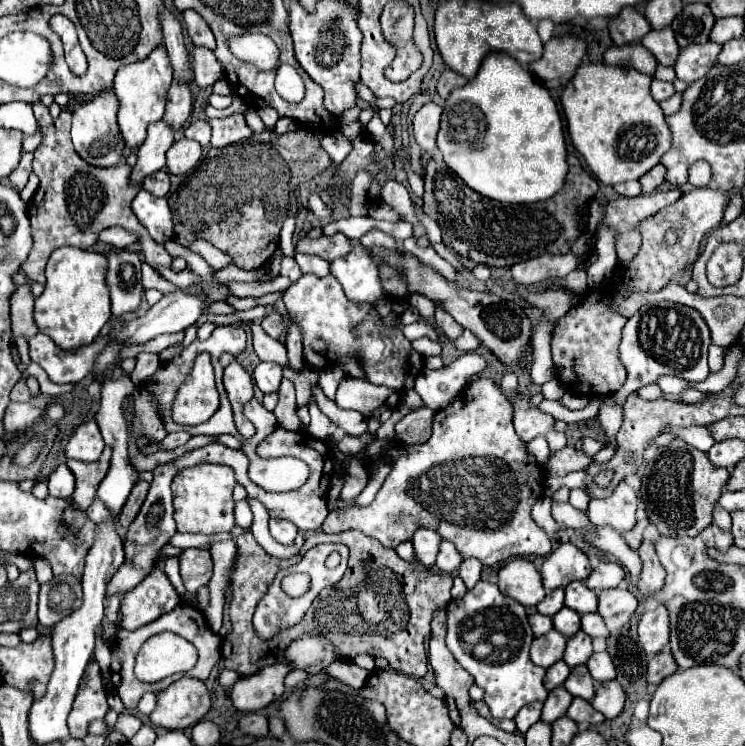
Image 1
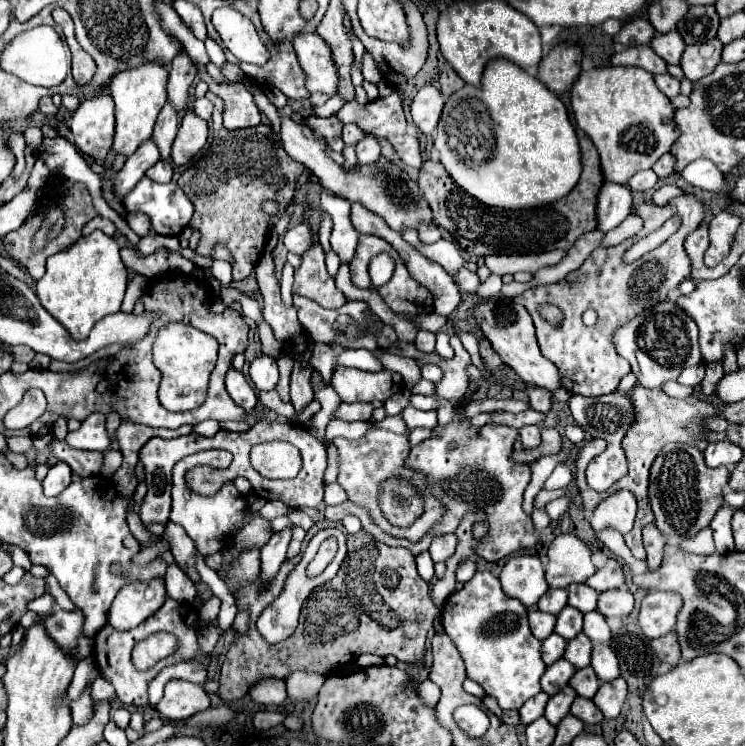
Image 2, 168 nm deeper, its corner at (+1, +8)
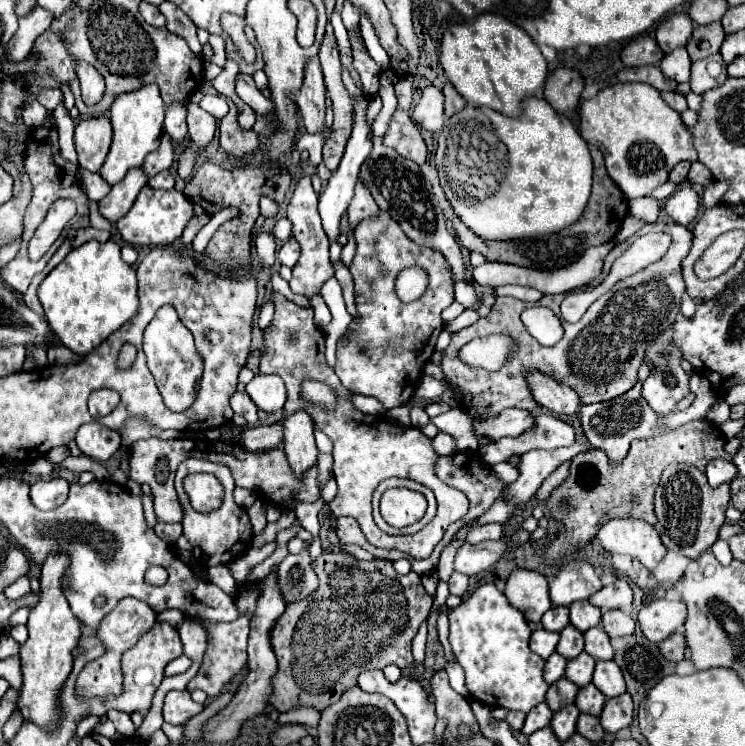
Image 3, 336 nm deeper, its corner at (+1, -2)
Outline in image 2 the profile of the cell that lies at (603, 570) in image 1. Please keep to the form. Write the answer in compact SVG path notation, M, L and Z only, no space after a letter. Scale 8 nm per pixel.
M607 560L607 564L597 570L589 580L587 584L597 590L597 592L605 592L605 590L611 590L611 588L621 588L625 584L625 578L623 578L623 568L617 560Z

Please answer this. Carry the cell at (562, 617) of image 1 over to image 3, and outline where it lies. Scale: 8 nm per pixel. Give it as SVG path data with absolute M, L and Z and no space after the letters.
M571 624L561 632L561 640L557 644L557 652L571 660L575 656L579 656L583 652L583 634L577 632L577 628L573 628Z

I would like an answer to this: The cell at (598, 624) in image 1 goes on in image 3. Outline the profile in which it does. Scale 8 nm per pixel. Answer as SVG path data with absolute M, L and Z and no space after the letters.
M601 626L585 632L585 652L595 660L613 660L613 648L609 636Z

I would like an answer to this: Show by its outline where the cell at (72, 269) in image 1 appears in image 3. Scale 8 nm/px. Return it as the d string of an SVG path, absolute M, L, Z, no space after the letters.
M89 240L71 250L65 260L41 282L39 300L55 338L75 354L89 354L115 330L139 312L135 268L121 260L121 248L109 240L105 244Z

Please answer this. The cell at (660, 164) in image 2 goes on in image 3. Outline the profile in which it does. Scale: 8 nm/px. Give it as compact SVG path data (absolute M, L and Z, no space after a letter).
M681 162L681 164L677 164L677 166L673 168L673 172L671 172L669 180L671 180L671 182L675 182L675 184L683 184L683 182L685 182L685 178L687 178L689 168L691 168L691 162Z

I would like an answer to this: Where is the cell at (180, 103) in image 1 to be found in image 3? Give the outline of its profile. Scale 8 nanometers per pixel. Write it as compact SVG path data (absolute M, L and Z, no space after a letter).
M163 136L161 138L161 146L157 148L157 152L151 152L147 158L145 158L145 164L143 164L143 172L151 178L155 174L159 174L161 170L167 170L171 168L173 164L173 142Z

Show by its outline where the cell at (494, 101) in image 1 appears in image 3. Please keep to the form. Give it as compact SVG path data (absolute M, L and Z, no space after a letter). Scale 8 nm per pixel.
M539 98L525 100L525 112L517 118L503 116L481 106L467 106L445 122L435 152L441 188L463 224L483 240L525 240L571 226L583 214L593 184L593 162L587 142L571 120Z

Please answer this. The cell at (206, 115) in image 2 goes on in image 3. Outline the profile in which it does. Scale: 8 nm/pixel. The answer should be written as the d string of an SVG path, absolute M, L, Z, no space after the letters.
M203 96L201 98L201 102L199 102L199 106L201 108L205 108L207 112L211 112L217 120L221 120L227 112L229 112L229 106L227 106L227 100L225 100L225 96Z

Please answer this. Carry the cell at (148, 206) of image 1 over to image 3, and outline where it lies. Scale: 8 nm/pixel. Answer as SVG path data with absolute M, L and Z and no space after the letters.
M145 186L139 192L129 214L123 216L121 222L117 222L117 230L125 242L135 246L169 246L183 234L183 228L191 216L193 216L193 202L189 202L181 192L153 190L151 186Z

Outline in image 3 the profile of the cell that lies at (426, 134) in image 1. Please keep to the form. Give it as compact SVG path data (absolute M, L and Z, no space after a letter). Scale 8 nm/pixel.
M427 86L419 104L413 110L413 120L429 132L441 130L445 116L443 116L443 92L435 86Z

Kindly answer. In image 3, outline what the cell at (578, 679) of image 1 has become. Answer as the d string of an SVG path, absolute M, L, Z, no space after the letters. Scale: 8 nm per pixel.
M587 684L585 688L579 690L577 694L577 700L575 700L575 706L585 712L585 714L591 714L591 716L599 716L603 706L605 706L605 696L593 686L593 684Z

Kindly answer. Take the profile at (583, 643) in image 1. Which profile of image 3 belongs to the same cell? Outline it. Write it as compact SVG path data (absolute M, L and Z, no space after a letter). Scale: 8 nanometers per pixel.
M581 652L577 658L567 662L565 678L571 680L573 684L577 684L579 688L583 688L583 686L587 686L591 682L593 668L595 668L595 660L587 652Z

